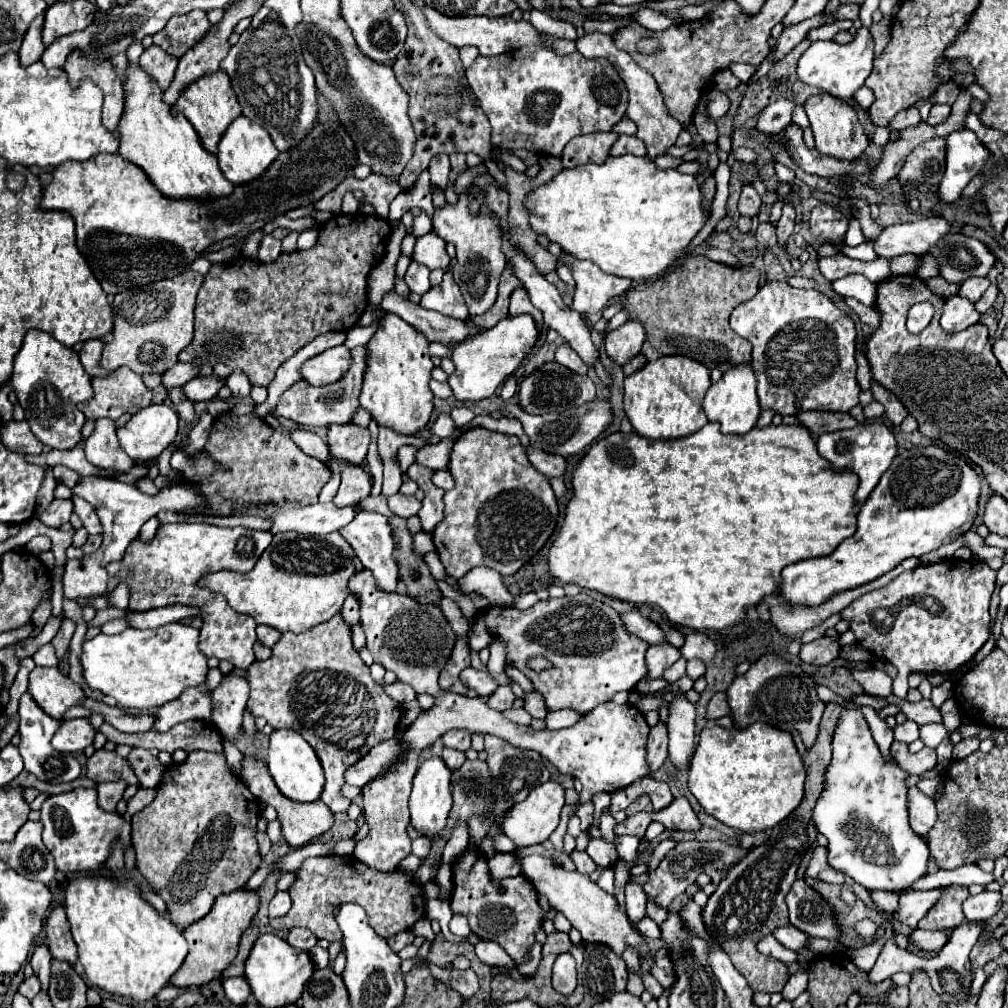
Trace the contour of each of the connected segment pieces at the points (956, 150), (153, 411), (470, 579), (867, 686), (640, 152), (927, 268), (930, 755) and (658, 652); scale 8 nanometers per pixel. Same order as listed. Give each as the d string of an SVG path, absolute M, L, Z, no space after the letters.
M967 128L955 130L947 136L945 154L945 174L935 192L937 204L951 204L959 200L967 182L981 172L983 162L987 162L987 148Z
M149 404L117 430L123 450L131 458L157 458L169 448L179 432L179 416L167 404Z
M483 566L475 568L465 578L457 580L457 584L465 594L471 594L471 592L483 594L491 602L491 606L511 606L513 604L513 596L509 594L507 586L503 584L503 578L495 570L489 570Z
M867 668L867 670L853 670L853 678L863 686L863 690L871 696L887 698L891 694L891 678L883 670Z
M619 136L619 140L611 148L613 156L623 156L623 154L633 154L633 156L645 156L647 150L643 142L639 142L635 136Z
M925 254L923 259L923 264L919 267L916 272L916 276L925 281L929 278L939 275L939 262L935 260L934 256L930 254Z
M894 740L890 753L895 757L899 767L907 770L909 774L925 774L937 766L937 754L933 748L927 746L921 752L911 754L906 743Z
M655 644L647 648L647 666L649 666L649 678L659 678L669 666L673 666L679 660L681 652L671 644Z

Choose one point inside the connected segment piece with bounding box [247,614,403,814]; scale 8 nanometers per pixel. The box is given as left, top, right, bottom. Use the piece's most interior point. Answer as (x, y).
(315, 683)

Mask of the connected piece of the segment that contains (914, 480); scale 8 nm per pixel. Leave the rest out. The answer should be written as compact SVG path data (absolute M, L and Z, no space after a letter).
M937 444L897 454L879 480L879 486L875 486L867 502L863 502L857 532L841 542L829 556L789 564L783 570L781 594L789 604L817 606L837 592L879 578L907 558L921 558L961 538L977 518L979 494L981 478L975 466L961 454L949 452Z

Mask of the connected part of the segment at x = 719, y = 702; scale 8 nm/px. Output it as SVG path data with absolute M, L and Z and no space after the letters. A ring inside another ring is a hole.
M717 692L717 694L711 698L709 706L707 706L707 720L709 720L709 722L715 722L715 720L721 718L721 716L731 716L729 706L727 706L727 698L725 698L725 692Z

